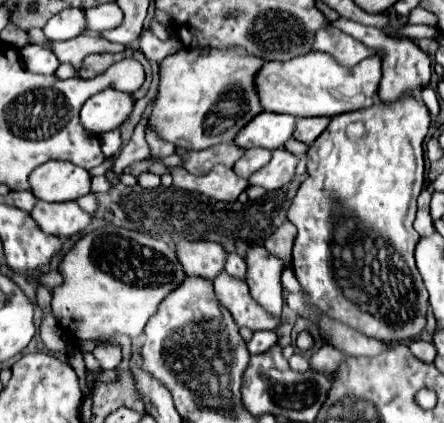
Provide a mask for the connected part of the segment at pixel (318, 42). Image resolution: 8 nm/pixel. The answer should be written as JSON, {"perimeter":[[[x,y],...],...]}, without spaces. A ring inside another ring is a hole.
{"perimeter":[[[325,26],[325,28],[317,30],[311,48],[319,50],[319,52],[327,52],[339,64],[347,64],[347,66],[353,66],[353,64],[357,64],[357,62],[361,62],[363,58],[369,58],[369,56],[383,56],[383,52],[361,44],[353,36],[341,32],[333,26]]]}

